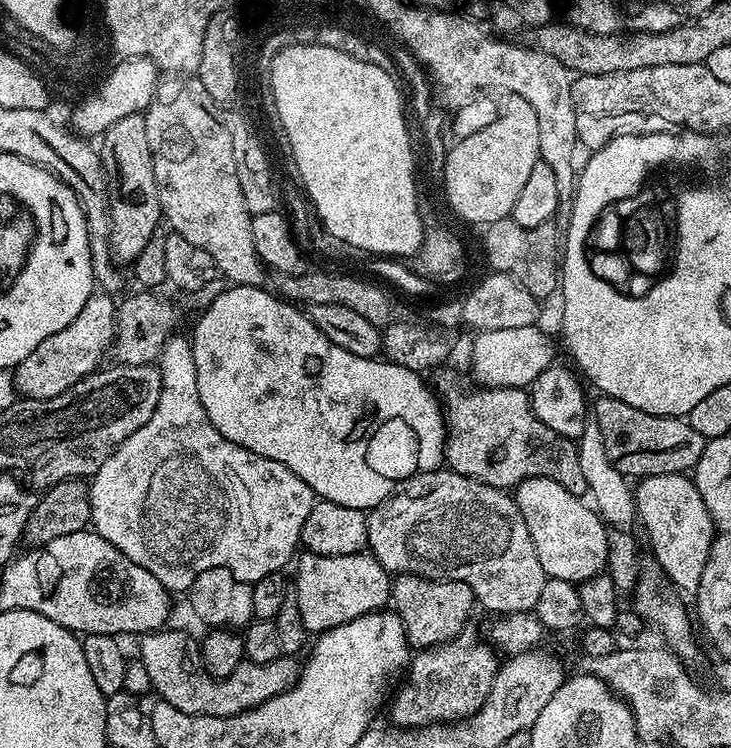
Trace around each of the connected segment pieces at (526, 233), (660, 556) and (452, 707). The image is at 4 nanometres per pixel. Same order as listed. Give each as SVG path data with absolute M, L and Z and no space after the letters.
M511 218L487 225L483 229L484 256L488 259L489 269L515 276L531 296L544 302L558 288L558 236L556 240L554 225L555 223L549 222L542 226L523 228Z
M679 472L646 476L637 484L640 485L634 488L636 515L639 523L644 523L652 552L660 563L659 571L665 577L668 575L682 591L696 593L712 542L712 519L698 490L687 475Z
M472 630L461 632L445 644L417 651L406 669L406 682L401 683L395 693L391 723L400 730L415 730L429 724L459 722L473 716L486 702L494 686L498 667L495 655L493 645L476 640Z

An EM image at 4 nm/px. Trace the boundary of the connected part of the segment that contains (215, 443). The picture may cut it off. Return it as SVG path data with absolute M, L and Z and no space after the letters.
M187 335L169 336L160 351L158 367L160 397L150 422L123 440L91 477L91 527L130 562L150 570L172 594L187 593L202 570L225 568L253 585L266 574L287 569L297 555L296 548L301 547L302 526L314 503L310 486L286 470L282 462L262 458L214 430L206 410L202 410L202 398L198 398L198 374L194 374L192 341Z

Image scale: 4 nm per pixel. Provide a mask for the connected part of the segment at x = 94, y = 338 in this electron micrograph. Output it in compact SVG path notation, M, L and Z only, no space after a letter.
M104 290L93 291L92 297L82 306L78 318L66 326L66 330L58 330L58 334L50 334L46 342L38 345L38 350L30 350L26 358L16 365L12 372L12 381L16 383L17 393L26 400L45 400L58 398L70 386L77 384L82 378L97 371L105 363L104 355L109 355L112 341L116 339L117 301L111 300Z

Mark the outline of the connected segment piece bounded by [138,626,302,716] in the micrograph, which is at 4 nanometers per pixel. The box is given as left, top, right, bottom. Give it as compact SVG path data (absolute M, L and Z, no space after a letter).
M165 626L158 632L145 632L139 637L138 659L146 662L152 692L175 710L188 715L237 716L262 706L270 698L289 692L300 679L301 661L296 656L280 656L274 662L240 663L232 674L216 679L204 668L201 641L188 632Z

